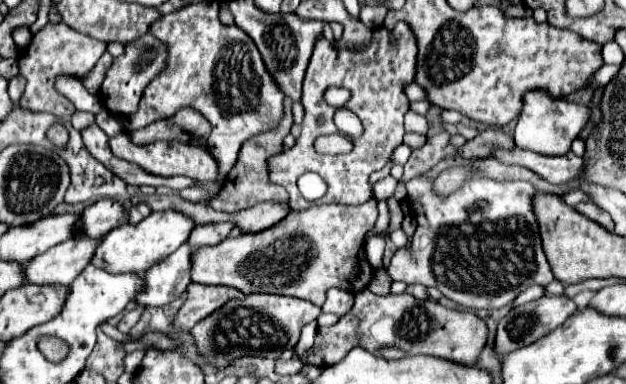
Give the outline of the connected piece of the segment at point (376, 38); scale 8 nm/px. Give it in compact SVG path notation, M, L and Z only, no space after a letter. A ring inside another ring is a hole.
M398 21L392 31L396 35L396 47L392 47L388 41L390 31L386 27L376 27L372 31L370 45L364 51L338 47L336 41L328 41L324 37L316 39L310 65L306 69L306 79L304 79L302 105L306 109L306 115L302 123L302 135L298 137L292 149L270 157L270 179L274 179L274 183L282 185L290 193L292 209L310 207L310 201L306 201L296 187L298 177L308 171L318 173L328 183L328 193L320 199L320 203L332 203L332 201L344 203L350 195L352 179L354 179L354 205L374 199L370 175L380 171L392 157L394 149L402 143L404 113L408 111L408 105L410 105L404 93L404 87L410 85L416 75L416 55L418 55L416 35L412 33L410 25L404 21ZM328 87L346 87L352 91L352 99L344 107L356 113L364 125L364 135L358 139L352 139L354 149L346 155L320 155L314 149L316 137L338 133L332 121L336 107L328 105L324 99L324 91ZM288 155L296 155L292 159L294 161L292 165L288 165Z

